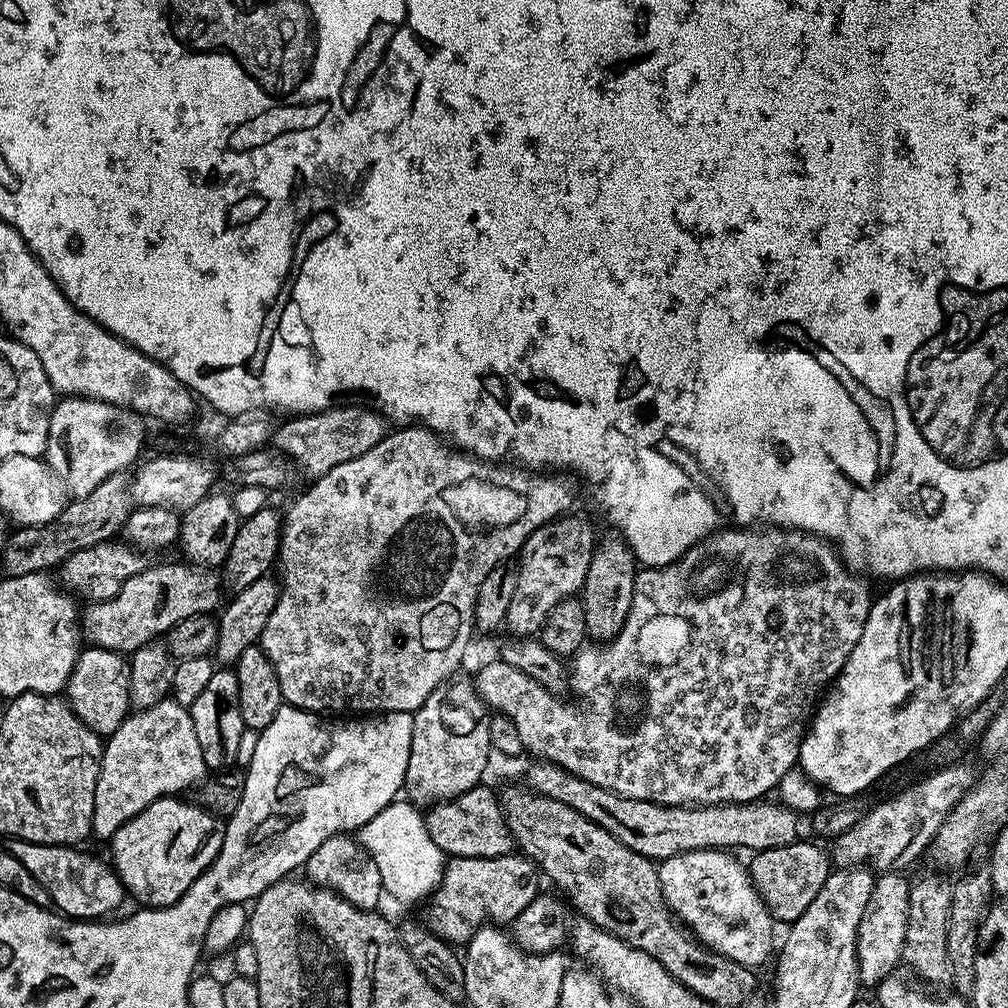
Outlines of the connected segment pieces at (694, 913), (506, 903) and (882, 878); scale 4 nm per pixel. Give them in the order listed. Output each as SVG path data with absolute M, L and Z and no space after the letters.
M728 850L679 852L676 856L659 861L662 894L673 917L687 926L700 943L742 966L756 970L759 969L759 964L767 962L768 955L772 952L774 921L758 890L752 885L747 867L743 863L740 865L732 856L735 855Z
M527 855L499 856L498 858L462 858L451 857L444 865L444 879L441 880L439 888L432 893L428 908L427 927L432 929L435 936L442 937L453 946L467 945L468 939L480 928L489 922L496 926L511 925L525 910L530 902L534 902L536 896L542 892L540 887L541 873L535 863Z
M899 871L886 872L876 876L876 889L868 903L866 914L858 926L856 957L860 967L860 983L875 986L882 983L891 972L897 971L904 954L906 942L906 918L910 910L909 877Z

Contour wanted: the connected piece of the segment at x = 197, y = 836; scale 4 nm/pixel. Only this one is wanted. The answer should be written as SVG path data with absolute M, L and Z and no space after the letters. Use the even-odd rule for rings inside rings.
M184 798L155 800L153 804L146 806L146 810L127 820L110 837L111 867L124 883L127 895L131 899L133 896L134 899L141 900L141 905L150 908L165 908L178 902L178 898L182 898L182 894L186 894L192 883L212 865L214 858L222 850L224 825L225 821L221 817L210 815L205 808L195 802L187 804Z

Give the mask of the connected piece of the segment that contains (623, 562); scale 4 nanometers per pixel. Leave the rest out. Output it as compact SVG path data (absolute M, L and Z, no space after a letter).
M619 534L601 535L592 549L590 570L586 570L586 582L582 589L582 603L586 610L586 630L596 642L607 642L624 628L626 618L630 614L630 606L634 598L634 586L638 561L632 547Z

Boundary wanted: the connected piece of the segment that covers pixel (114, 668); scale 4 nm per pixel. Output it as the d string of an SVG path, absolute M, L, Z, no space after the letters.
M95 646L85 647L76 660L74 670L68 679L64 691L65 699L74 710L75 714L84 724L95 729L102 738L112 736L118 730L126 716L129 715L131 704L129 702L130 662L119 652L108 651Z

